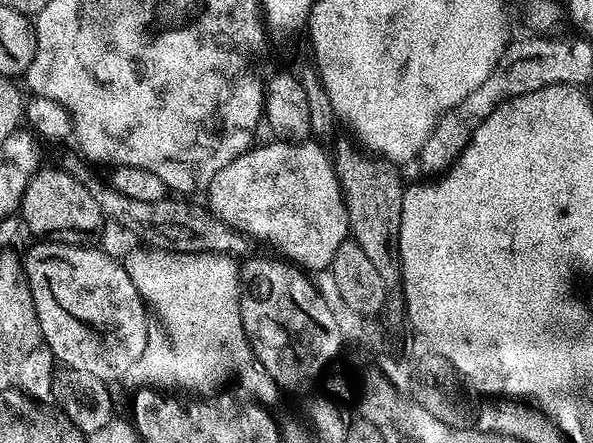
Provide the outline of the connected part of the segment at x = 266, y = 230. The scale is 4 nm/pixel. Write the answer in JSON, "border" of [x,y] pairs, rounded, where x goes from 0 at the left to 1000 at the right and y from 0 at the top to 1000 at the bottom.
{"border":[[[459,314],[454,321],[454,327],[433,325],[417,345],[401,350],[401,359],[381,368],[381,377],[374,377],[374,386],[354,404],[347,429],[347,470],[369,499],[410,526],[427,546],[447,544],[449,551],[460,553],[474,582],[506,607],[551,609],[563,585],[563,567],[570,567],[570,558],[590,535],[567,375],[555,348],[551,354],[551,339],[524,314],[503,321]]]}

